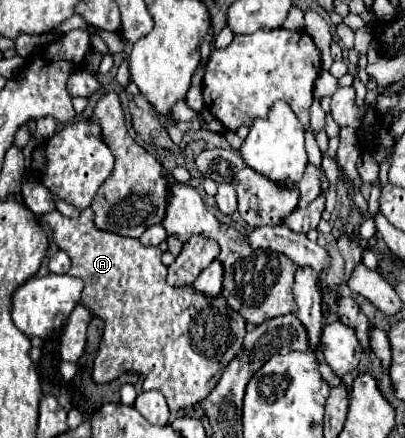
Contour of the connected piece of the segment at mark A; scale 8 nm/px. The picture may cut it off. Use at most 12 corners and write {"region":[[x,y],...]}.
{"region":[[54,210],[80,304],[94,380],[130,370],[170,412],[242,350],[224,296],[168,286],[162,250]]}

